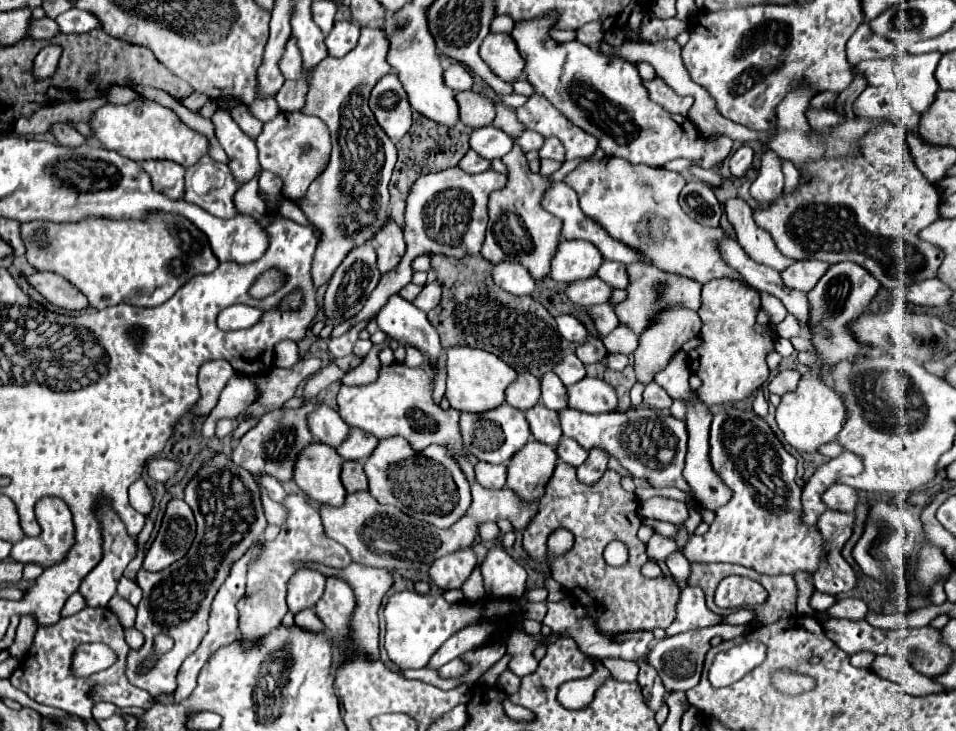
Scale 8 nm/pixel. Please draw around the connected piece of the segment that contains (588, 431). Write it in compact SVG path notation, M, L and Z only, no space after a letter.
M571 408L559 410L559 422L563 436L577 440L585 450L599 446L609 452L609 456L615 456L635 478L645 478L651 486L655 488L665 488L673 486L689 494L691 502L689 504L689 518L683 522L685 530L693 534L693 530L701 522L701 512L699 504L693 500L693 492L683 478L683 458L687 452L687 432L685 432L685 422L675 420L669 416L669 412L653 412L651 408L635 408L627 410L625 414L617 412L607 412L607 414L585 414L577 412Z

